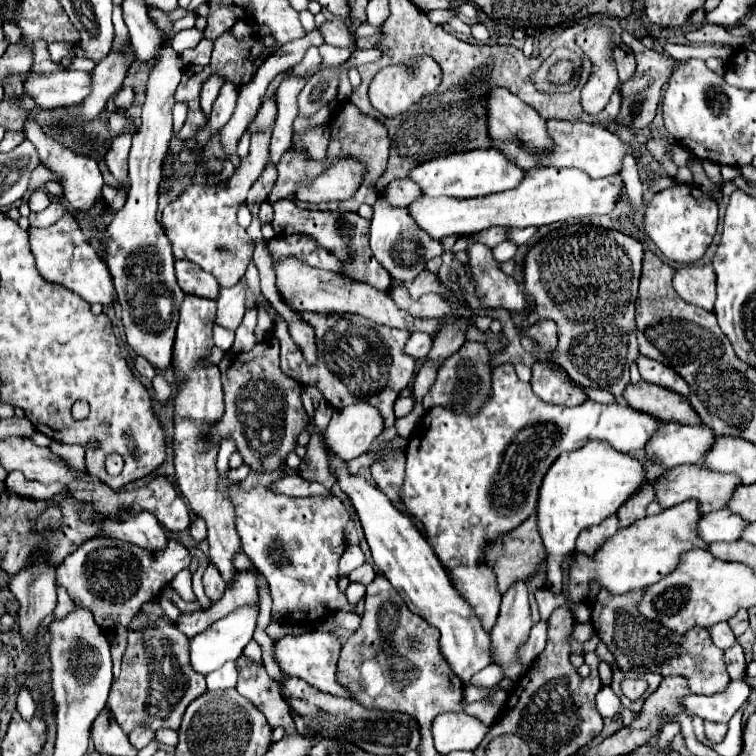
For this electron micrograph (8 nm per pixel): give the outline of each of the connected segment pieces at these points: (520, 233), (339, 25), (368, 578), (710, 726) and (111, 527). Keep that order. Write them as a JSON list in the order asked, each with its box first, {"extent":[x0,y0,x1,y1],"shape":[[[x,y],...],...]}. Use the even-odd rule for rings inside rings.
[{"extent":[508,228,538,246],"shape":[[[512,228],[512,230],[508,232],[508,240],[520,246],[520,244],[526,244],[526,242],[536,234],[536,232],[538,232],[538,228],[522,228],[522,230]]]},{"extent":[318,18,352,46],"shape":[[[340,18],[324,20],[324,24],[318,26],[318,32],[324,36],[324,42],[330,46],[350,46],[352,44],[352,34],[344,26],[344,20]]]},{"extent":[350,562,376,584],"shape":[[[364,562],[360,568],[356,568],[352,574],[350,574],[350,582],[360,582],[360,584],[370,584],[372,580],[374,580],[374,576],[376,576],[376,572],[374,572],[374,568],[368,564],[368,562]]]},{"extent":[704,722,728,742],"shape":[[[704,722],[706,726],[706,736],[714,742],[722,742],[726,732],[728,732],[728,724],[718,724],[718,722]]]},{"extent":[100,512,168,552],"shape":[[[140,512],[130,520],[100,518],[100,526],[104,528],[104,534],[108,538],[118,538],[150,552],[158,552],[168,546],[168,536],[164,528],[150,512]]]}]

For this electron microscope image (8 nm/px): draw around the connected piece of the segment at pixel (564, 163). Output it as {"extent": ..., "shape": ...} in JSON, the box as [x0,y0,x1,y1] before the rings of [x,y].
{"extent":[492,120,642,178],"shape":[[[548,120],[548,134],[554,140],[554,148],[548,154],[530,154],[528,150],[516,146],[516,142],[498,142],[492,140],[494,148],[500,148],[504,154],[514,158],[522,168],[536,168],[536,166],[554,166],[554,168],[578,168],[592,178],[604,178],[622,170],[622,158],[626,154],[640,160],[642,152],[634,146],[622,142],[614,132],[602,128],[600,124],[588,122],[566,122],[566,120]]]}

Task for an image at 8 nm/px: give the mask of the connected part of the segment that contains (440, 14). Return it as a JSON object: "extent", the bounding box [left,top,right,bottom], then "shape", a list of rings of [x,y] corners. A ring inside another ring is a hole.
{"extent":[426,10,456,24],"shape":[[[432,10],[432,12],[426,12],[426,16],[434,24],[446,24],[452,16],[456,16],[456,12],[454,10]]]}

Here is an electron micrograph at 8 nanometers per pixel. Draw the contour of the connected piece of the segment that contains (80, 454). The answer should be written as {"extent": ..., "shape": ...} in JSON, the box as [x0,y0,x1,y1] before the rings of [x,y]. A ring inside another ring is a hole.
{"extent":[50,442,87,470],"shape":[[[52,442],[50,444],[50,450],[64,458],[74,470],[84,470],[84,461],[87,447],[82,445],[70,445],[70,444],[60,444],[60,442]]]}

